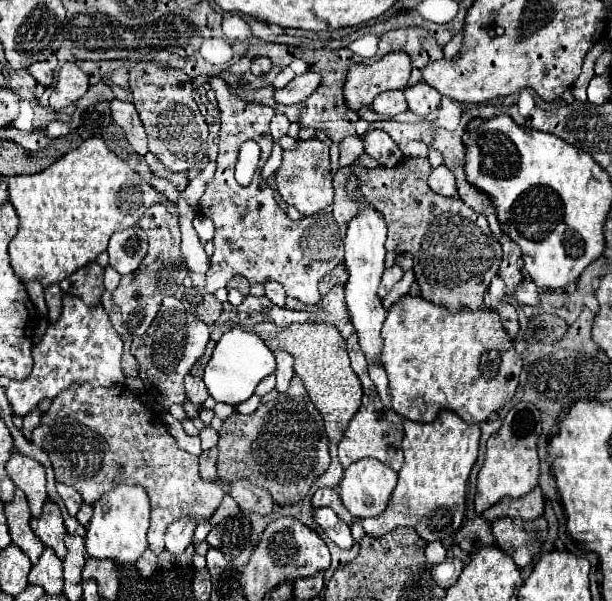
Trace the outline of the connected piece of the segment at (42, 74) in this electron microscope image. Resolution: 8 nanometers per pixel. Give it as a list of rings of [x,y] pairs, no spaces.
[[[38,61],[38,63],[34,63],[34,65],[28,69],[28,73],[30,73],[40,85],[44,85],[44,87],[52,85],[52,81],[54,81],[54,73],[52,73],[52,69],[48,67],[46,61]]]

